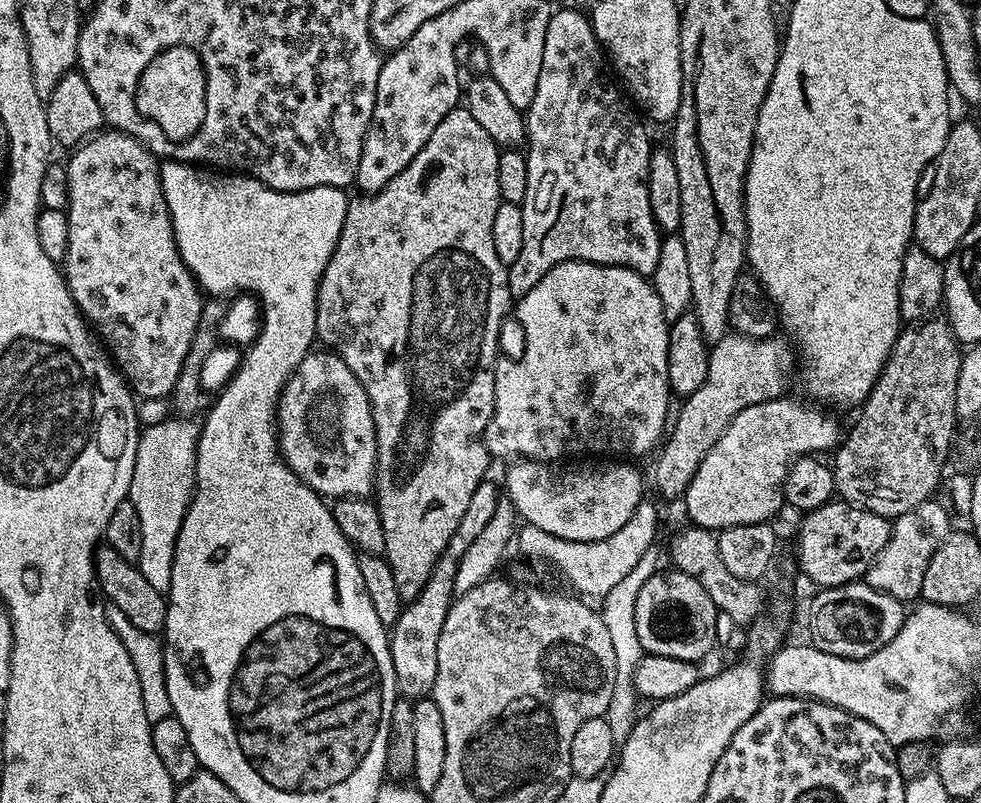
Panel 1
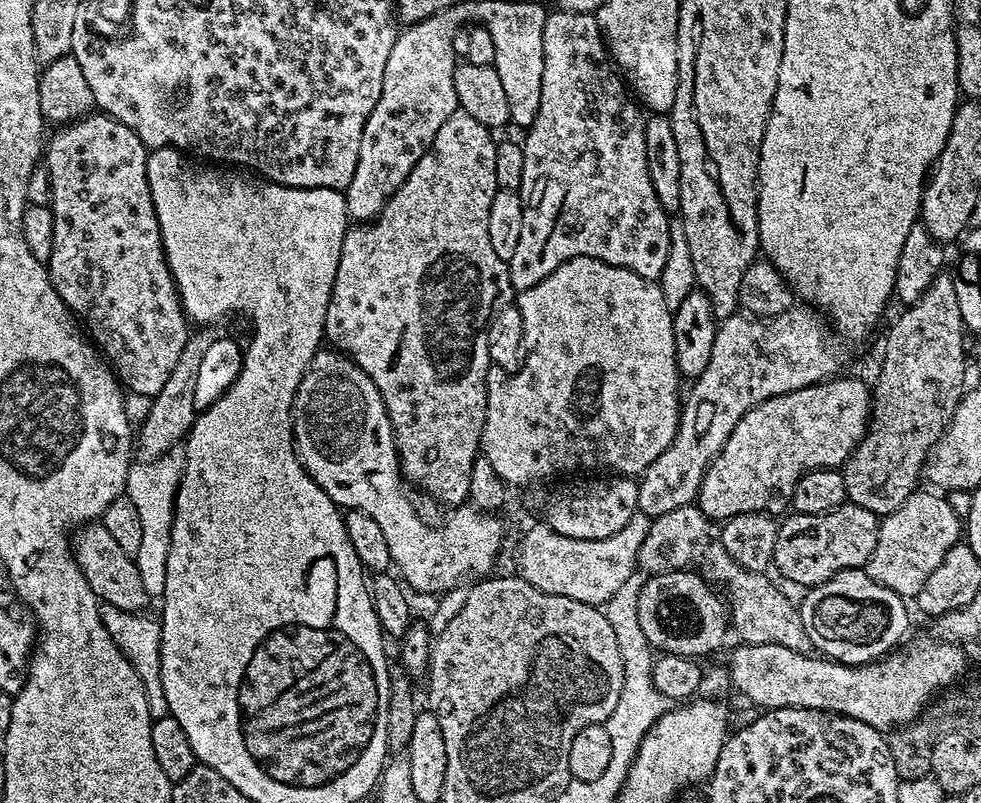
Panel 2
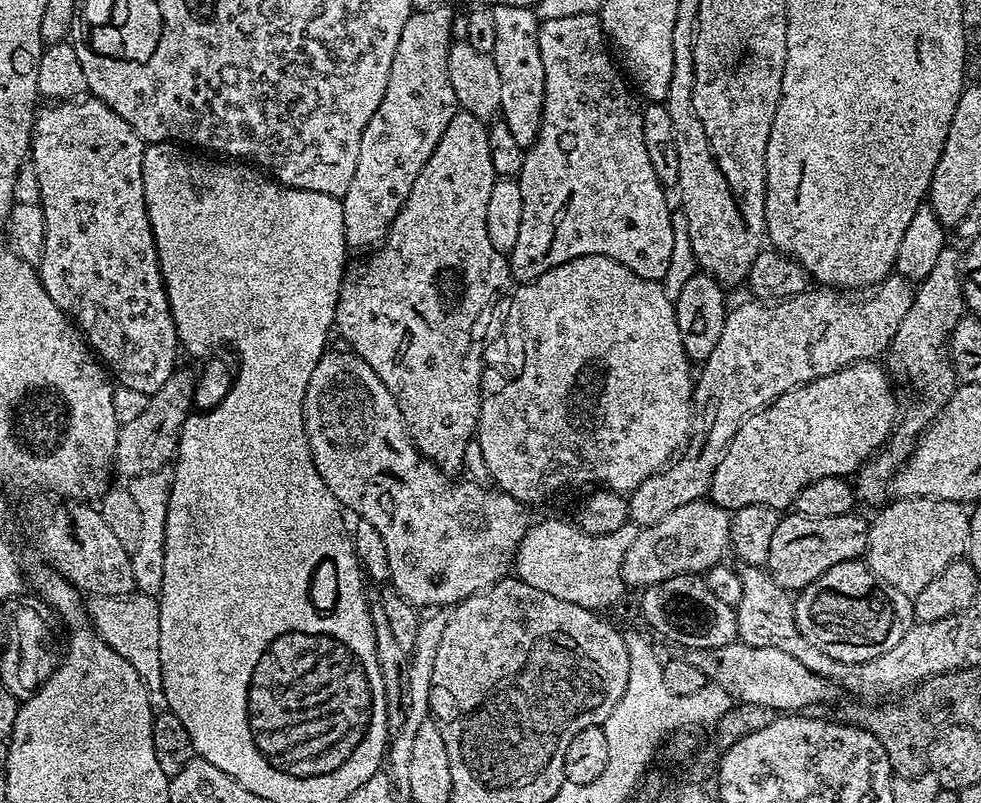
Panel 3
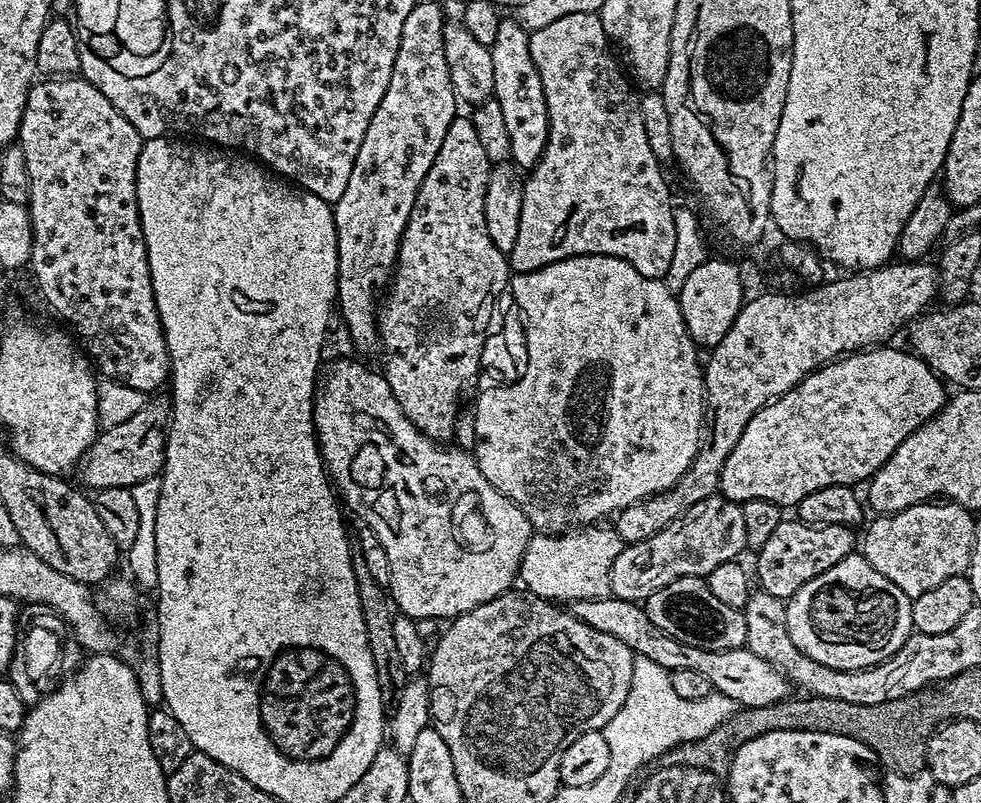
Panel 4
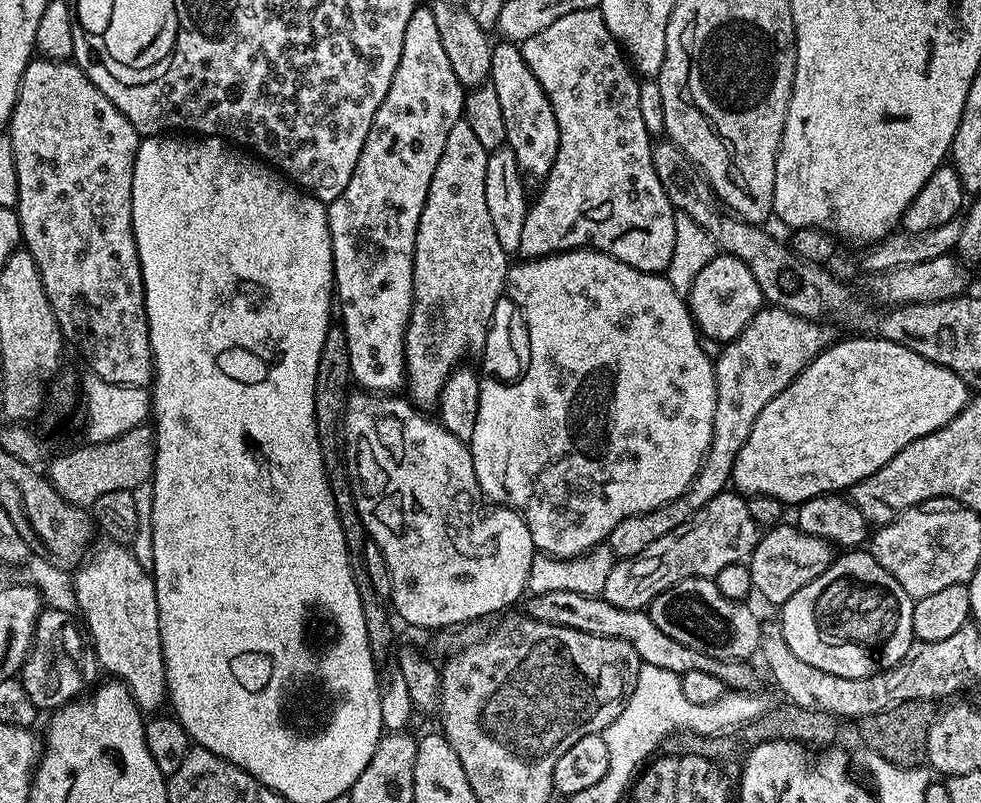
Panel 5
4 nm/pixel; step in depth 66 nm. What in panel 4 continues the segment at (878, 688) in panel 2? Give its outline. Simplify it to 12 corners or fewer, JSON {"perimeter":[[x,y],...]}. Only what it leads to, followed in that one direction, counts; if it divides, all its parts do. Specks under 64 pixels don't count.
{"perimeter":[[573,600],[573,616],[669,672],[694,670],[740,708],[790,696],[788,677],[746,646],[670,638],[643,603]]}

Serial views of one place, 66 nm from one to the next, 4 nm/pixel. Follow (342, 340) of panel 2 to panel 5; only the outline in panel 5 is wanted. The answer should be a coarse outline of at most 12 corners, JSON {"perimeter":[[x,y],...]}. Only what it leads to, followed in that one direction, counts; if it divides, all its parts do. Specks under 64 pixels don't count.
{"perimeter":[[461,118],[418,218],[407,399],[483,353],[510,256]]}

